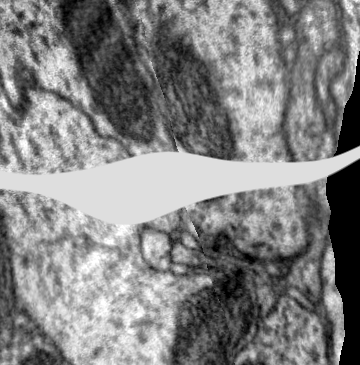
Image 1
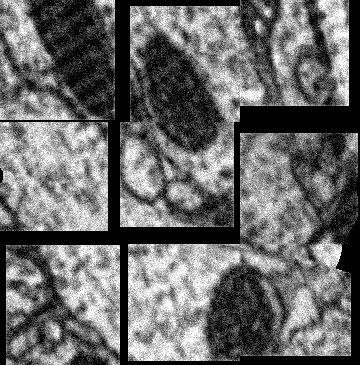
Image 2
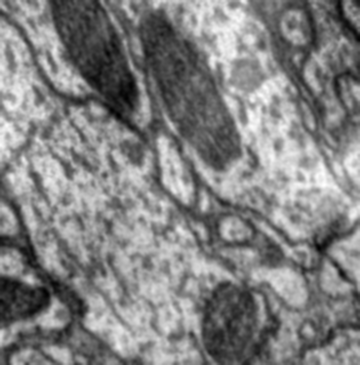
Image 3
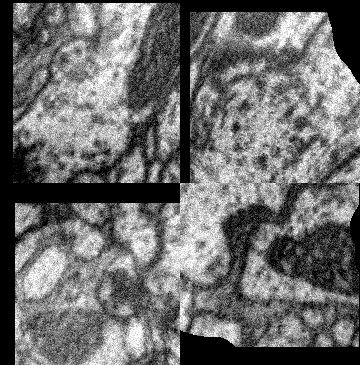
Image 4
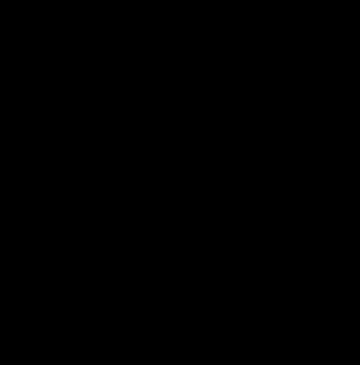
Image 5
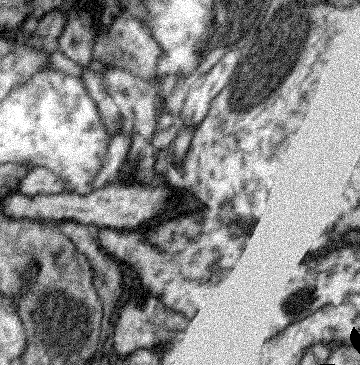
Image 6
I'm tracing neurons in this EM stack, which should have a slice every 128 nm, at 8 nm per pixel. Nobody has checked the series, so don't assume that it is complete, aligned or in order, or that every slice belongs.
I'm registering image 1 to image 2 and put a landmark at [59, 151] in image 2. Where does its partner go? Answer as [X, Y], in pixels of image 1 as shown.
[82, 157]

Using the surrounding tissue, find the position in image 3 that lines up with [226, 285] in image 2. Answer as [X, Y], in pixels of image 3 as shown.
[219, 293]

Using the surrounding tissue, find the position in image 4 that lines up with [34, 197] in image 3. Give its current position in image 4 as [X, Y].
[305, 182]

